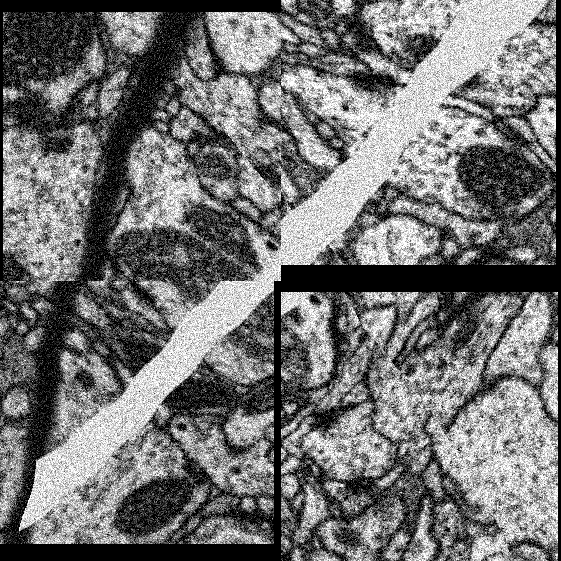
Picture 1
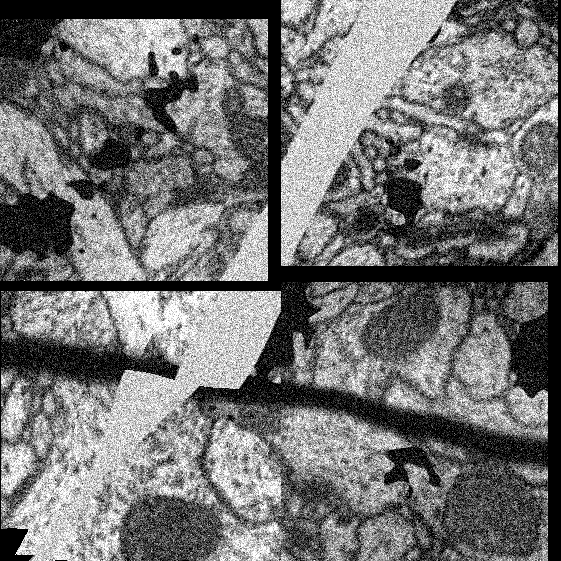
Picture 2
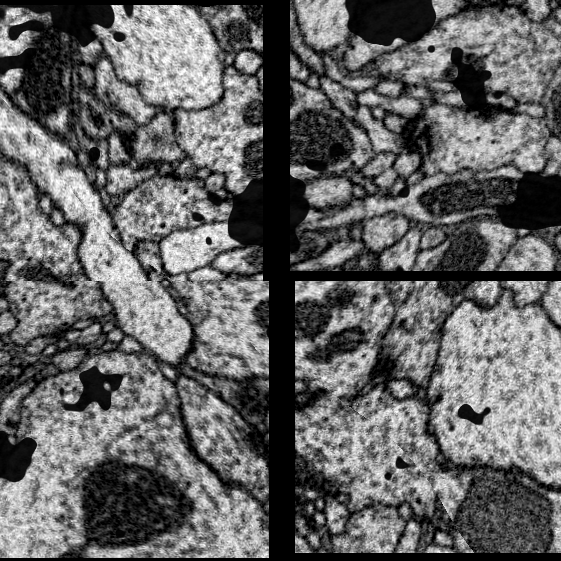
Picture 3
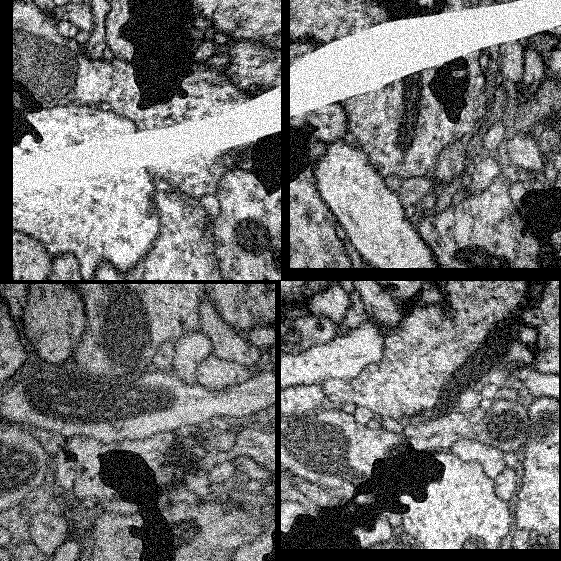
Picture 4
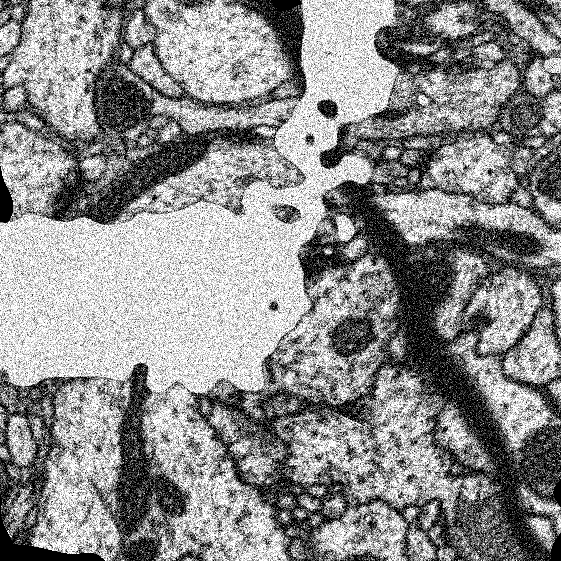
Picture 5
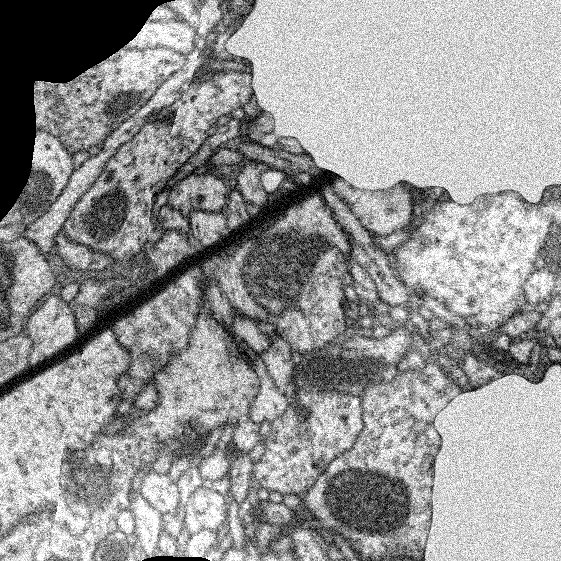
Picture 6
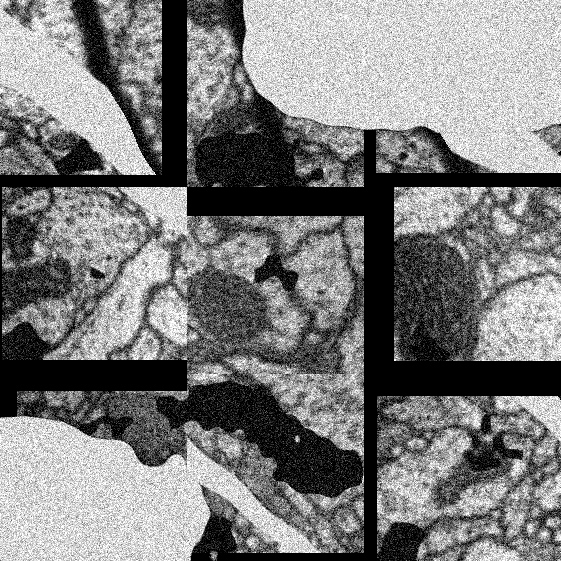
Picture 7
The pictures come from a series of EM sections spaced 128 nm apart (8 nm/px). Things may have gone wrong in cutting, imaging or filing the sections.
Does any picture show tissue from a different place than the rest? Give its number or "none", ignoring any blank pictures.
none

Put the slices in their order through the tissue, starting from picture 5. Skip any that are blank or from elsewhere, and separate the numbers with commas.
5, 4, 3, 2, 7, 6, 1

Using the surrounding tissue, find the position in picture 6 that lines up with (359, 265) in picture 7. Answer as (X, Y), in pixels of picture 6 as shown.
(19, 340)

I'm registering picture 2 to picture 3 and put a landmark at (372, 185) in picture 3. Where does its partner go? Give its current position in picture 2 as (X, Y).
(357, 220)

